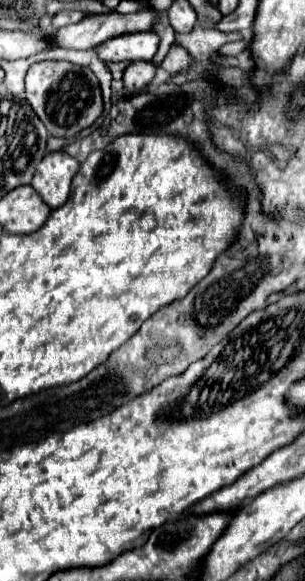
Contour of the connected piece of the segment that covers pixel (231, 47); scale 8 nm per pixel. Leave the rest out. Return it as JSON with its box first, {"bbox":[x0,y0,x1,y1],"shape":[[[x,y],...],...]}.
{"bbox":[219,39,249,55],"shape":[[[241,39],[241,41],[235,41],[235,43],[223,45],[223,47],[219,49],[219,53],[223,53],[223,55],[237,55],[237,53],[241,53],[243,49],[247,49],[247,45],[249,45],[249,41]]]}

